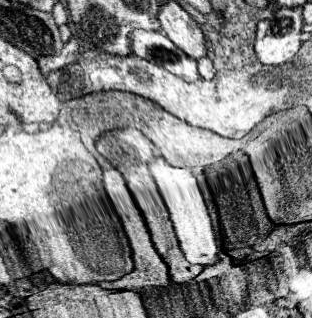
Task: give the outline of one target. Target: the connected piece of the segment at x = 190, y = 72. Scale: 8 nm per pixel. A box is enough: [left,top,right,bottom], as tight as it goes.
[131,29,201,81]

